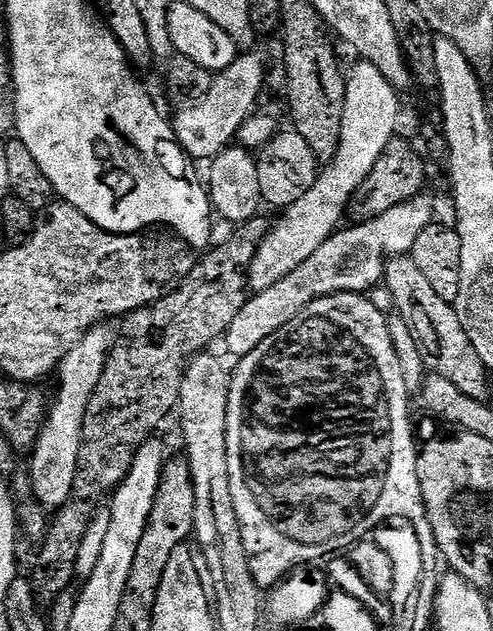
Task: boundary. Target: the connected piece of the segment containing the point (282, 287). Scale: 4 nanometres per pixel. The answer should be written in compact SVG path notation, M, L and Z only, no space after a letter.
M419 193L380 217L354 225L358 227L347 226L341 233L328 237L328 241L324 241L324 245L320 245L320 249L316 249L316 253L312 253L312 257L308 257L300 269L292 269L292 273L288 273L284 281L272 285L272 289L264 289L247 298L244 309L240 309L236 321L232 321L226 330L224 344L227 349L234 357L252 353L252 349L268 341L272 333L299 318L303 309L312 305L312 301L326 295L373 291L383 282L387 258L410 255L416 245L416 237L420 237L420 233L424 233L424 229L428 229L435 219L433 201L426 193Z

